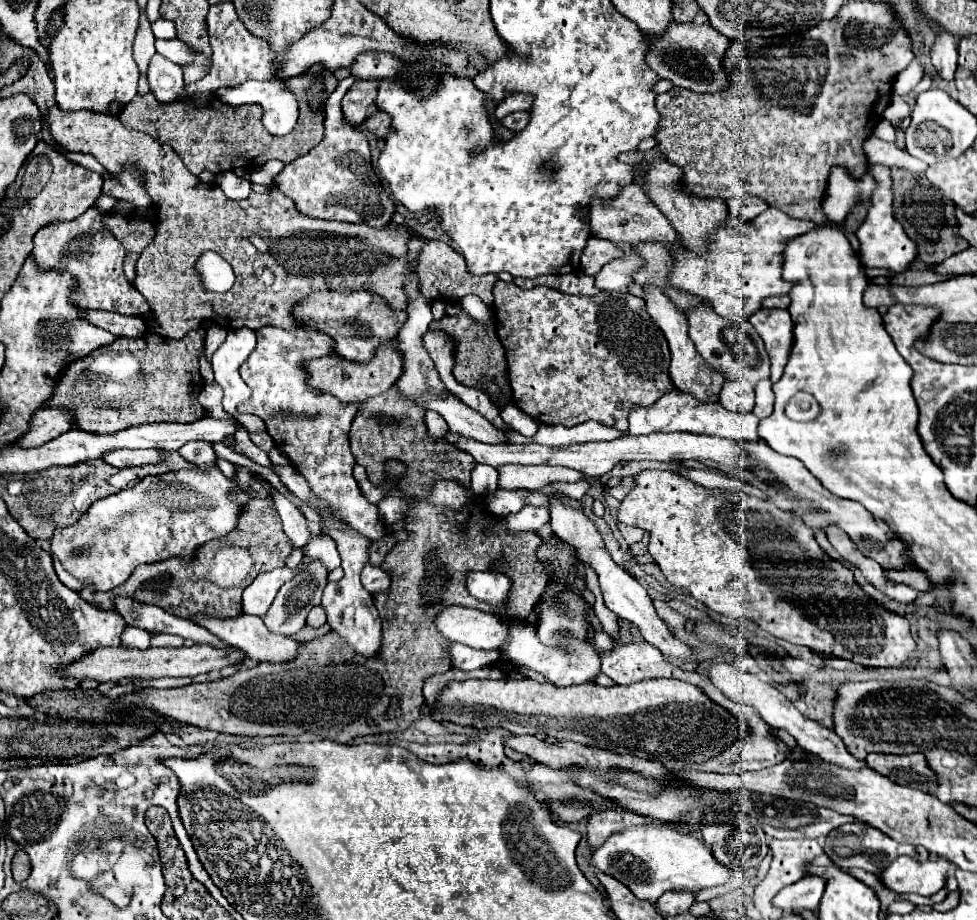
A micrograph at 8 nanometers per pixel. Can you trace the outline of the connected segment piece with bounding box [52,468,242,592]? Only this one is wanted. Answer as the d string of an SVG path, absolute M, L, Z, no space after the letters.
M190 468L164 472L158 476L144 476L132 488L124 488L118 494L96 500L76 520L76 524L58 528L52 536L52 554L62 562L66 572L70 572L82 584L94 586L96 592L108 592L120 586L140 564L152 564L170 558L192 560L198 546L232 532L232 528L238 524L242 506L226 496L230 490L236 490L236 484L230 482L218 468L214 468L214 472L198 472L198 468Z

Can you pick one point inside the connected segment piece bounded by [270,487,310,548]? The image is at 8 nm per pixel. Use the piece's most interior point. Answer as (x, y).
(295, 526)

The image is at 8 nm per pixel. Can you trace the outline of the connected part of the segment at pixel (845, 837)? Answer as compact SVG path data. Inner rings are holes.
M846 824L838 830L834 830L826 840L824 840L824 852L832 858L834 866L838 868L862 868L866 872L878 874L882 870L886 870L886 866L890 866L898 856L912 856L918 860L916 848L910 844L898 844L896 840L892 840L890 836L886 836L884 832L876 830L870 824Z

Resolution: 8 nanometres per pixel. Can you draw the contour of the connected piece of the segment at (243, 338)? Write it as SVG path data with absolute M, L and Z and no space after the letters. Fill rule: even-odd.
M250 328L230 330L224 344L214 352L214 358L212 358L214 378L224 388L222 406L232 416L236 416L238 412L236 408L230 410L230 406L238 406L242 404L242 400L250 398L250 388L246 388L246 384L240 380L238 368L250 356L254 346L256 346L254 330Z

